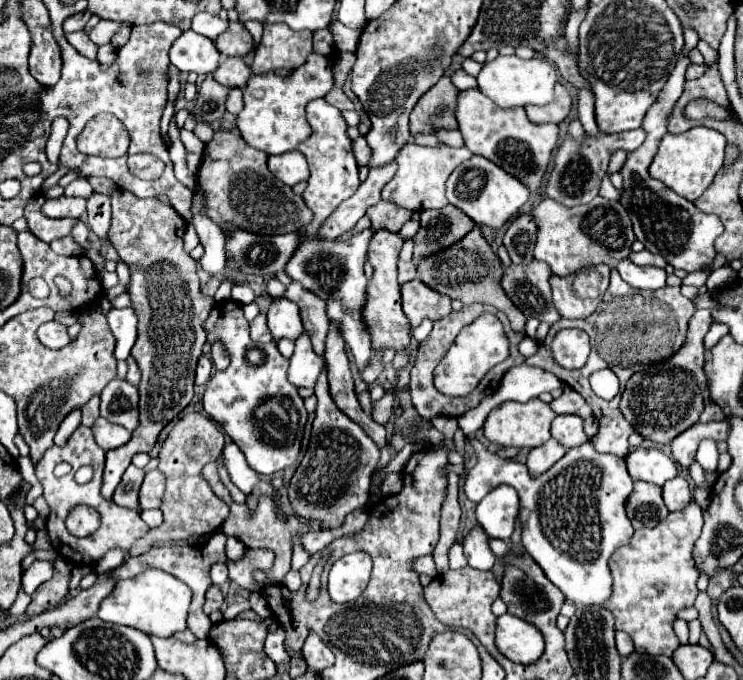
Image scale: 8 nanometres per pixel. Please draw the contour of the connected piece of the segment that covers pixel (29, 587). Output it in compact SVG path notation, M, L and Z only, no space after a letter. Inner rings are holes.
M35 560L24 572L22 585L28 595L32 595L36 588L53 576L53 564L50 561Z

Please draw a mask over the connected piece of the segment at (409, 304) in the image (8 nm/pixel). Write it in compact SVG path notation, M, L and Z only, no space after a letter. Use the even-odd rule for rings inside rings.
M412 280L402 286L402 310L412 322L412 328L422 320L438 320L452 312L452 300L426 286L422 280Z

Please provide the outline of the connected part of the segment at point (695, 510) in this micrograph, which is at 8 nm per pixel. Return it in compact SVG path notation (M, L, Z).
M690 502L684 510L668 514L654 528L636 530L632 540L610 556L614 584L606 608L616 618L616 630L630 634L636 652L672 656L672 652L680 646L672 624L676 614L682 608L692 606L698 594L698 568L694 564L692 550L702 524L702 508L696 502Z

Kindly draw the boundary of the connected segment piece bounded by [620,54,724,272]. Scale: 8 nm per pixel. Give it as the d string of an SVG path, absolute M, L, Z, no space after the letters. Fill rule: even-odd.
M680 54L676 68L672 70L668 82L660 90L656 102L648 110L648 114L642 122L642 128L646 132L646 140L638 150L628 152L624 168L620 170L620 174L624 178L624 192L622 192L620 202L624 204L624 208L628 210L628 214L632 218L636 238L644 244L644 248L648 252L662 254L664 260L674 268L694 272L694 270L702 270L704 264L710 264L714 260L714 256L716 256L714 242L724 232L724 224L718 216L700 212L692 202L678 196L676 192L666 188L662 182L652 180L648 174L648 166L650 166L654 154L658 152L658 144L660 144L662 136L666 134L666 118L668 118L674 102L682 94L684 72L688 66L690 66L690 60L684 54Z

